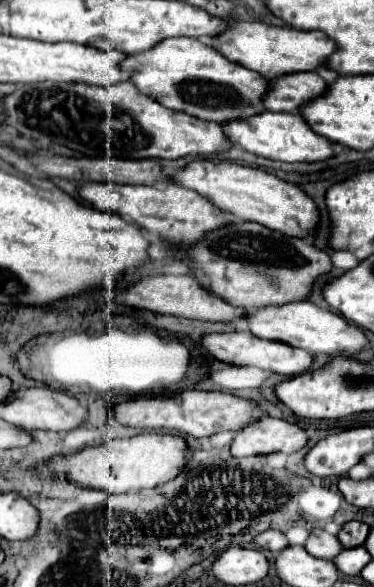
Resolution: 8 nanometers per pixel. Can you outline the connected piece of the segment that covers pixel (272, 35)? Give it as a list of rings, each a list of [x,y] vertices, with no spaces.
[[[227,22],[225,32],[215,36],[211,40],[211,46],[223,52],[225,58],[259,72],[269,82],[285,74],[309,72],[309,70],[317,72],[321,68],[327,68],[329,56],[337,50],[337,44],[323,32],[305,32],[305,30],[297,30],[291,26],[269,26],[265,22],[249,22],[249,24]]]

